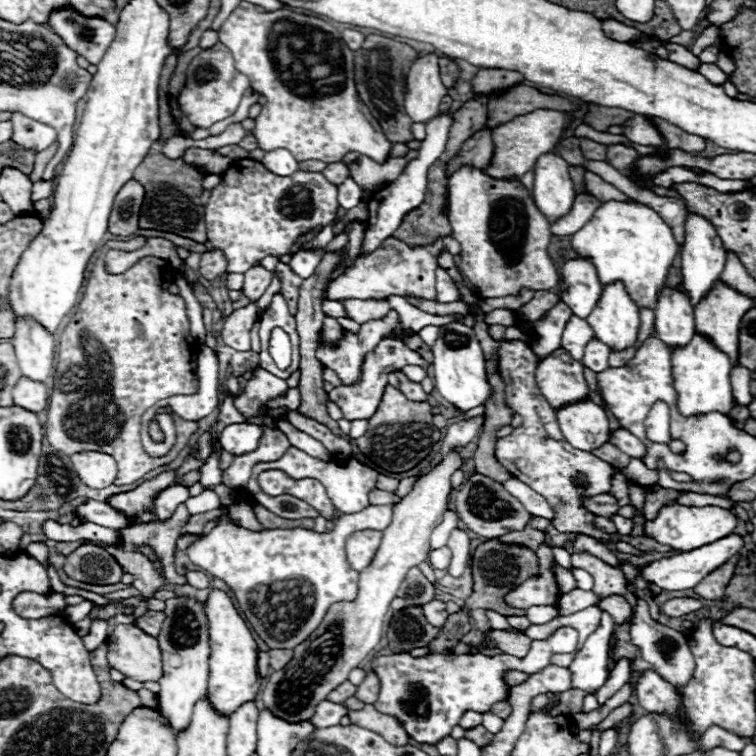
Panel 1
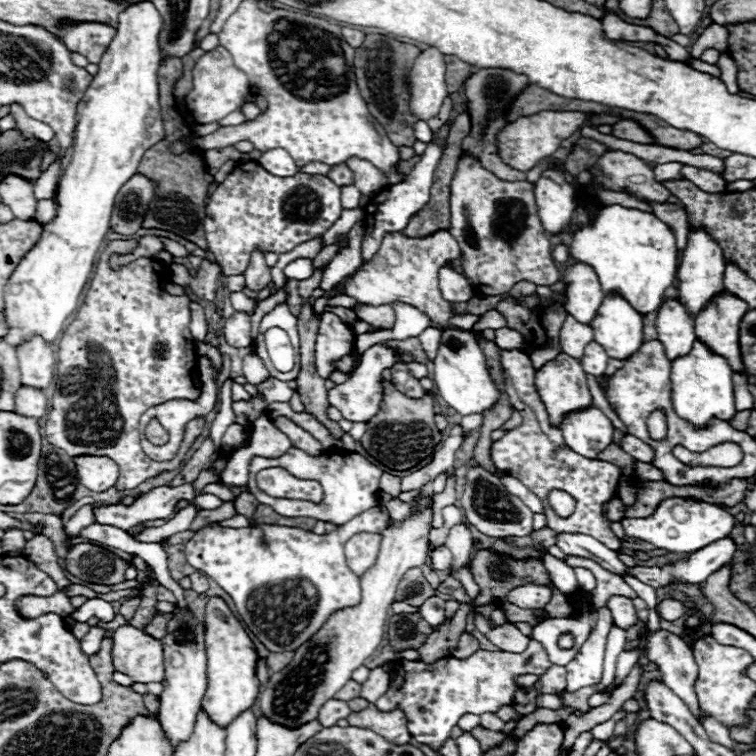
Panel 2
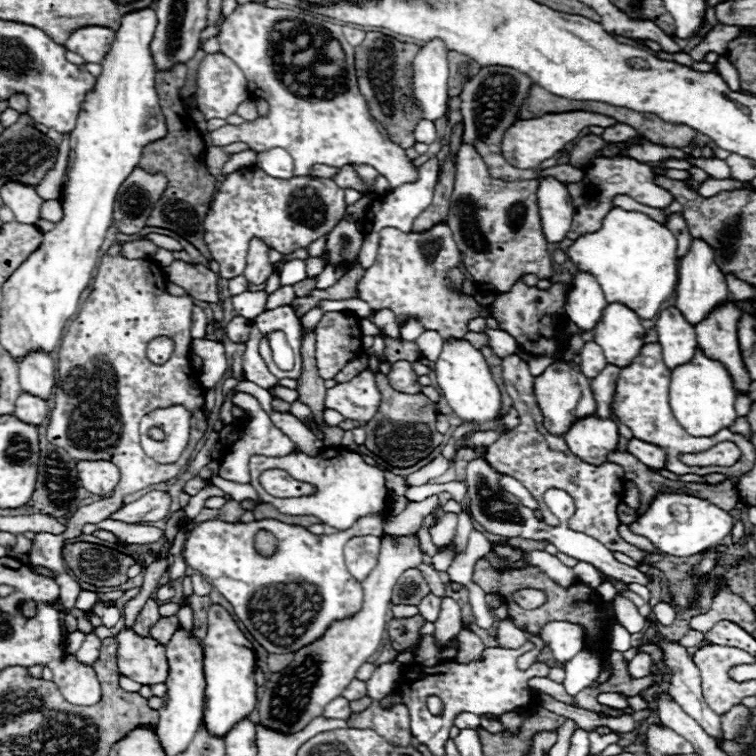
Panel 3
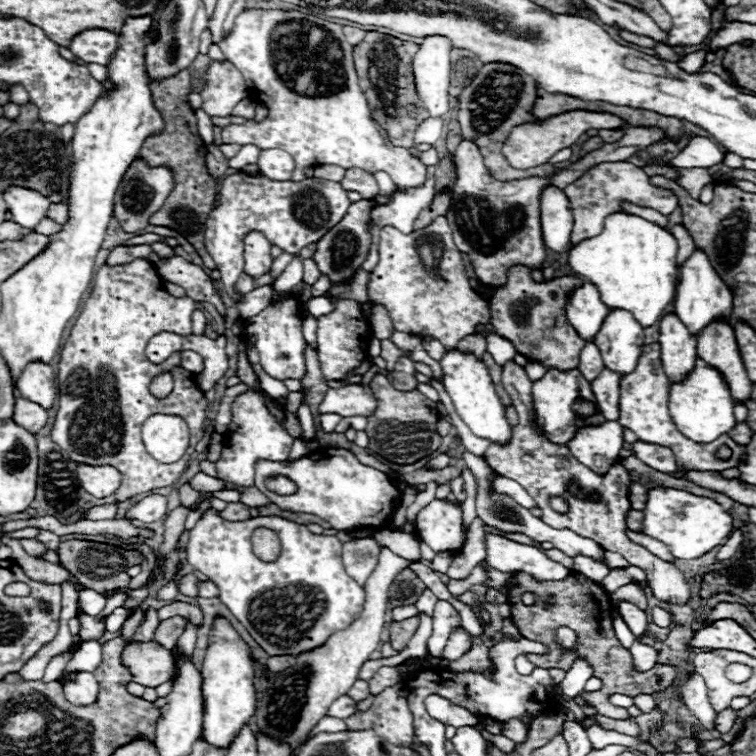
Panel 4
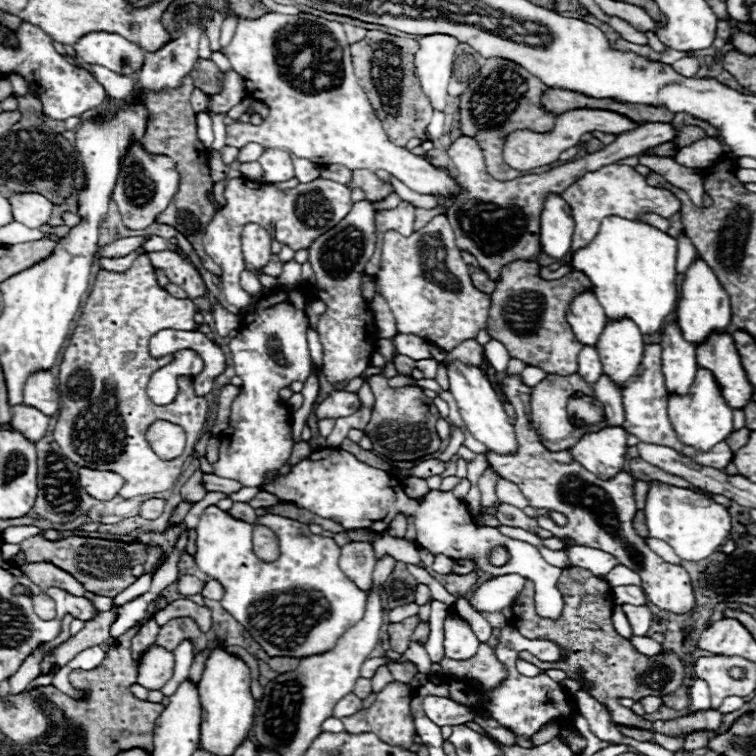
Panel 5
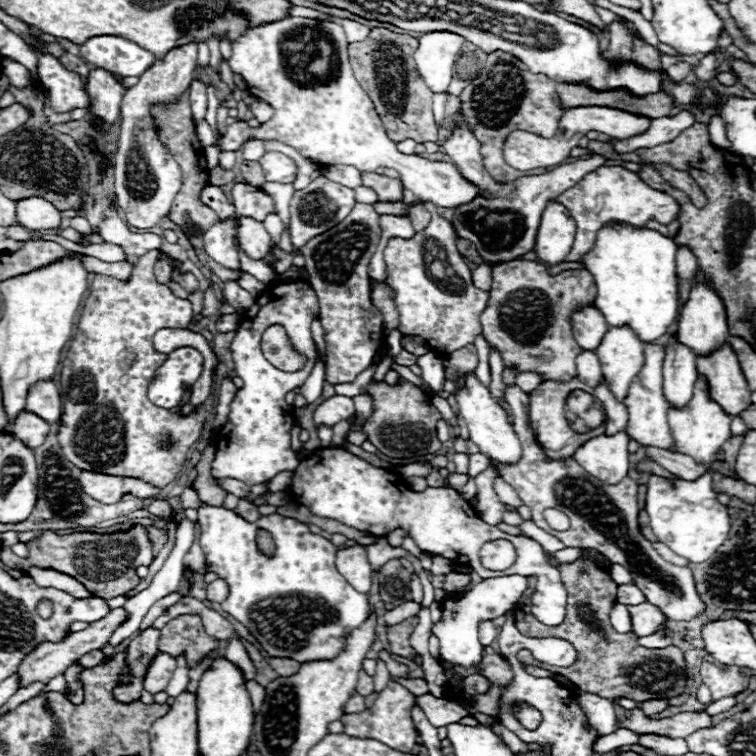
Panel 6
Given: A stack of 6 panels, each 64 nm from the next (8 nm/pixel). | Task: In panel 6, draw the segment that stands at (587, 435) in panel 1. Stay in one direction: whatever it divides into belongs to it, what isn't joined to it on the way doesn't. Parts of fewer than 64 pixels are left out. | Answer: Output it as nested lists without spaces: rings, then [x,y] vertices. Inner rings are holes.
[[[616,432],[614,436],[594,436],[574,452],[574,460],[600,482],[618,484],[630,470],[628,440],[630,436],[626,432]]]

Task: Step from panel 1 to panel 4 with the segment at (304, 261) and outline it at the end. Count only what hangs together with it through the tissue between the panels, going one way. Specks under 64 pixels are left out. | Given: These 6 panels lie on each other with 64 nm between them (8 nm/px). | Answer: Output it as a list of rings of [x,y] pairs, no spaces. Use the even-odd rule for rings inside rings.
[[[294,258],[286,270],[280,274],[280,278],[274,282],[274,290],[276,292],[286,292],[286,290],[292,290],[296,284],[302,282],[302,260],[300,258]]]

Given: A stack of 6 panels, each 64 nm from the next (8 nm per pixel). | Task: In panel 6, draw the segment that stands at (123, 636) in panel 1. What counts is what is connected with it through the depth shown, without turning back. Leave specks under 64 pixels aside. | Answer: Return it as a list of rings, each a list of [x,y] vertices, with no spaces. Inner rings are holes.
[[[158,652],[146,670],[144,690],[148,690],[150,694],[164,692],[174,670],[176,670],[176,658],[166,652]]]

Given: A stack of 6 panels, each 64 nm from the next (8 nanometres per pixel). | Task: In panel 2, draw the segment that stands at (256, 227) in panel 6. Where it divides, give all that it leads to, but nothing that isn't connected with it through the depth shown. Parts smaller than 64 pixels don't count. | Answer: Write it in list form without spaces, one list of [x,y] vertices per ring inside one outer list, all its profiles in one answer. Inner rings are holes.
[[[254,254],[254,258],[250,258],[250,266],[244,272],[246,278],[246,288],[252,292],[260,292],[270,284],[270,268],[266,266],[264,254]]]

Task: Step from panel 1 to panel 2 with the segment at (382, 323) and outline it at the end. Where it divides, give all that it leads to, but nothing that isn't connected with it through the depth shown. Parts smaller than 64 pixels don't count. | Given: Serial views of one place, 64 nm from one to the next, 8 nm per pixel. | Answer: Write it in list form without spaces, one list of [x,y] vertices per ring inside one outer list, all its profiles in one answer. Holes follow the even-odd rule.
[[[354,348],[350,354],[346,354],[342,360],[338,360],[334,366],[336,366],[336,370],[340,370],[340,372],[344,372],[344,374],[348,374],[348,372],[352,372],[354,370],[354,364],[356,364],[356,360],[360,358],[360,352]]]

